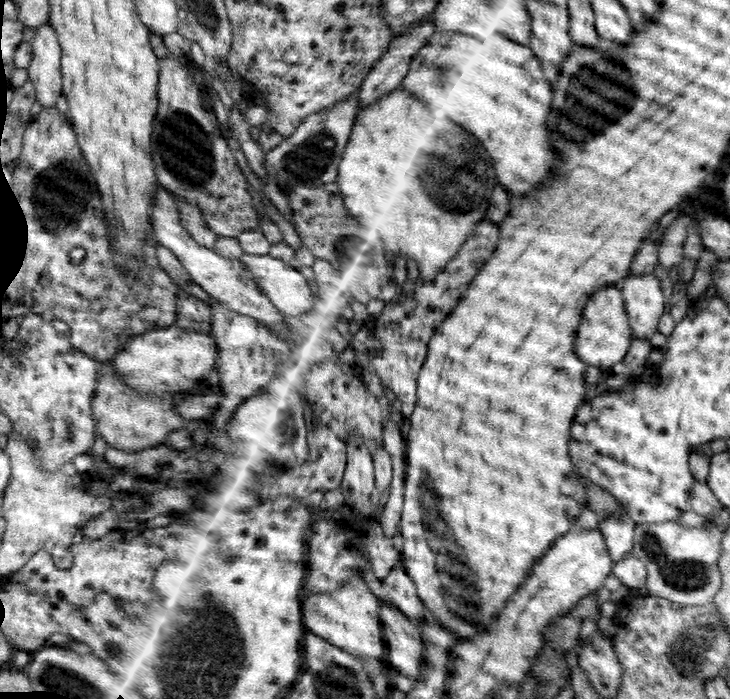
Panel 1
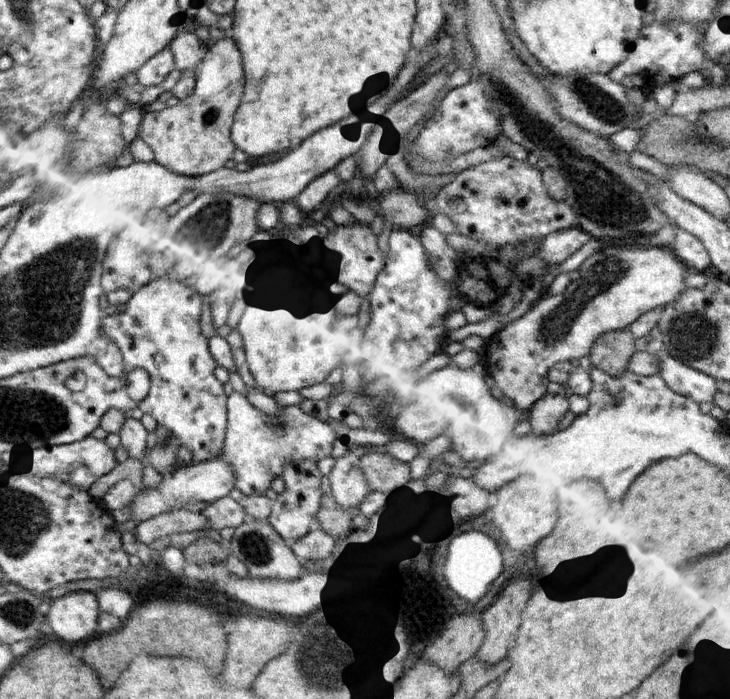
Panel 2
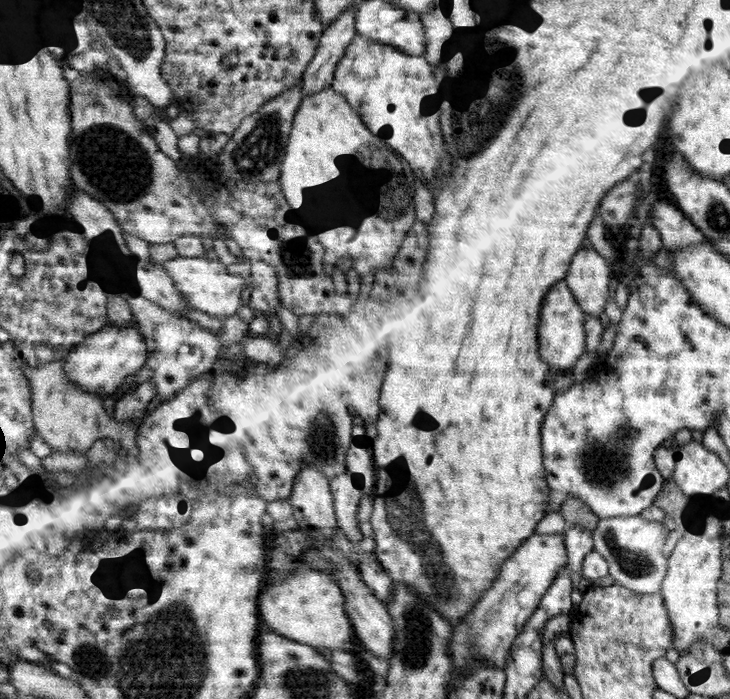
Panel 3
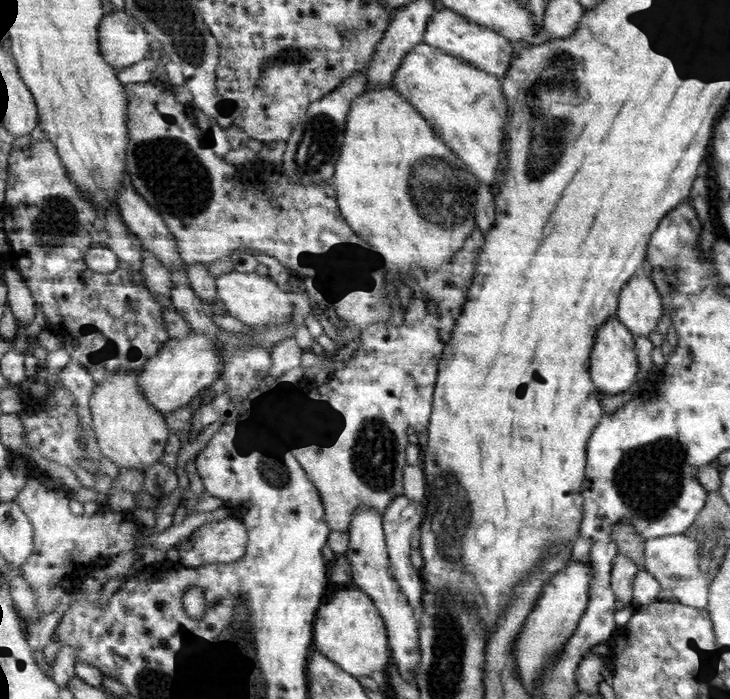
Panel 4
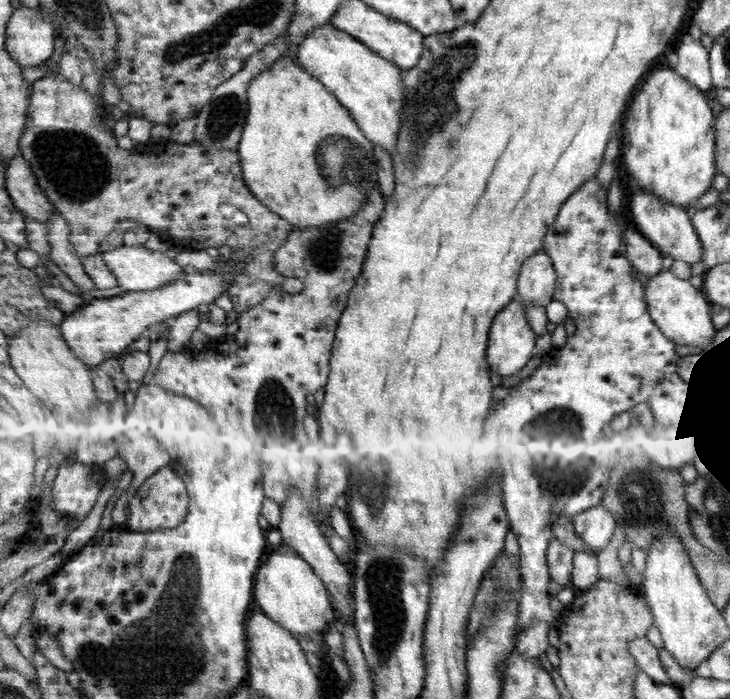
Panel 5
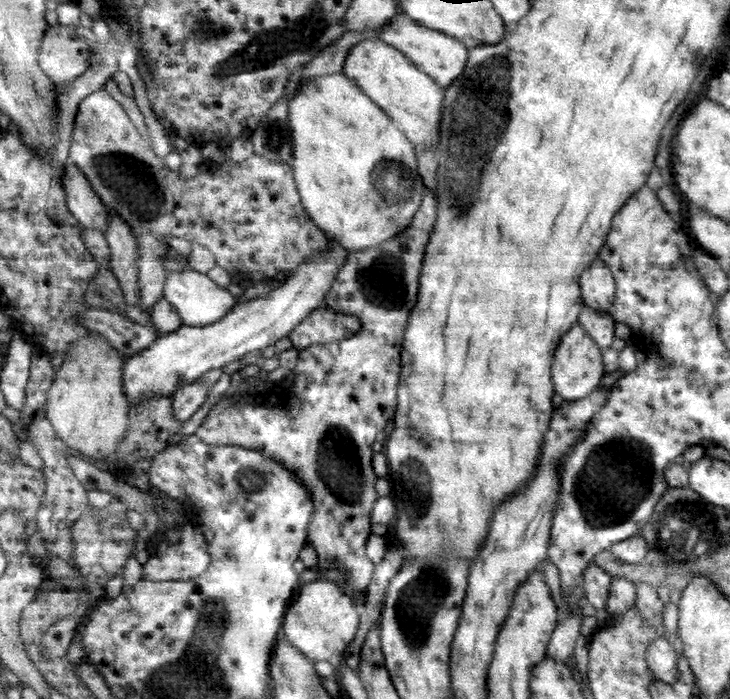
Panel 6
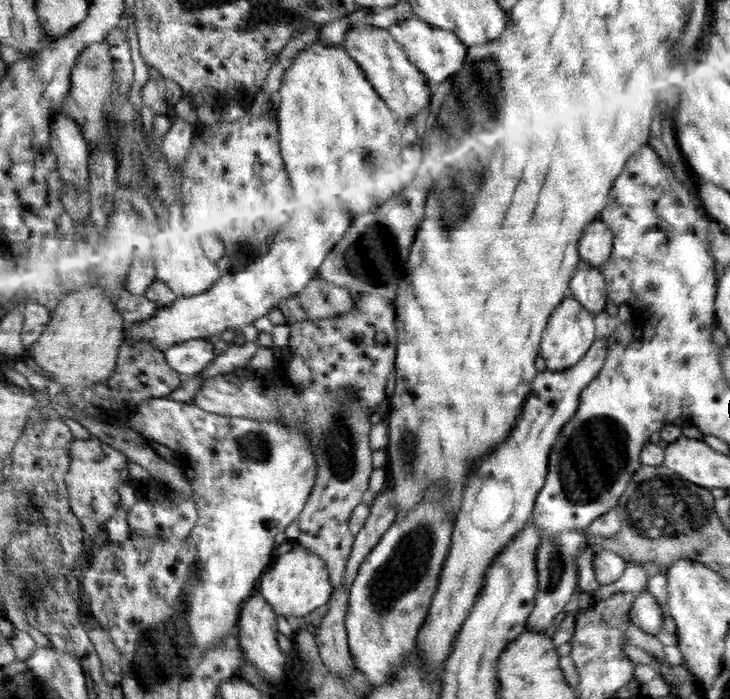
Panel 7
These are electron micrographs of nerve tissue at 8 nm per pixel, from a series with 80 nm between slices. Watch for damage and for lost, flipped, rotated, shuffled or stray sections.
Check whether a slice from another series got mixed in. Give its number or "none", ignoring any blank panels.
2

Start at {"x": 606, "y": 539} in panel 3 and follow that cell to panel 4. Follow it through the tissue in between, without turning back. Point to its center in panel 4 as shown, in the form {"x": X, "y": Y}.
{"x": 675, "y": 561}

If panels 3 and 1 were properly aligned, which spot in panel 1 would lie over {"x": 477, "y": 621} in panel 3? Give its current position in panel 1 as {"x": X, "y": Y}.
{"x": 496, "y": 627}

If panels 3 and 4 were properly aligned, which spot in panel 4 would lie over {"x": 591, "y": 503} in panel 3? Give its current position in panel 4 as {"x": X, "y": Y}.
{"x": 634, "y": 518}

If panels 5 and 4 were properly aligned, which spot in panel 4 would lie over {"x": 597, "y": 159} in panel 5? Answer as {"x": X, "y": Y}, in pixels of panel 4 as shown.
{"x": 691, "y": 180}

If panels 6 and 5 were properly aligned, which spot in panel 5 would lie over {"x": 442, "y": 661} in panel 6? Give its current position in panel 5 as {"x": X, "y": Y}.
{"x": 415, "y": 638}

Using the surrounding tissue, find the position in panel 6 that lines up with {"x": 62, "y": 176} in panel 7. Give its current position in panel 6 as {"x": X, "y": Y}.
{"x": 70, "y": 208}

